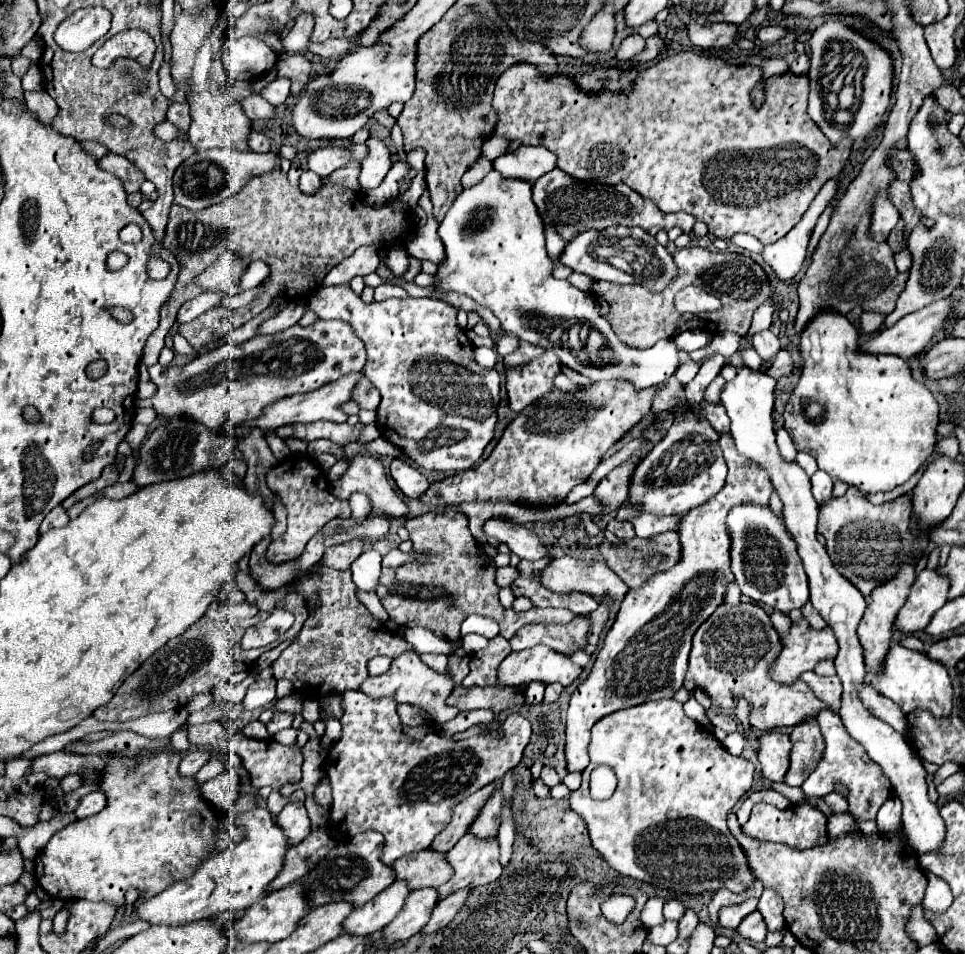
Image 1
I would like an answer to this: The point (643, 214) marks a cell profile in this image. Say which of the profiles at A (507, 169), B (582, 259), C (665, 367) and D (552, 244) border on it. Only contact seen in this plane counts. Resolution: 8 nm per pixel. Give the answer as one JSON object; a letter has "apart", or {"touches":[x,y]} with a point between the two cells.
{"A":{"touches":[543,174]},"B":{"touches":[614,225]},"C":{"touches":[535,205]},"D":{"touches":[556,231]}}

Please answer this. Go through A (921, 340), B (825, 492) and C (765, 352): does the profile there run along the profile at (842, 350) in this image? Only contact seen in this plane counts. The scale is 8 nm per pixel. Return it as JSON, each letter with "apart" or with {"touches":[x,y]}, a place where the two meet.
{"A":{"touches":[881,354]},"B":{"touches":[826,473]},"C":"apart"}

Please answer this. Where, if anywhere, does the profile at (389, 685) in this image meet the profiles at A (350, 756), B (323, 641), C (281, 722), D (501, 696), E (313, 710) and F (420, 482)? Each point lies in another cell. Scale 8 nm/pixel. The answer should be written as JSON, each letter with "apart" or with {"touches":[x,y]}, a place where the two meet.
{"A":{"touches":[378,697]},"B":{"touches":[403,652]},"C":"apart","D":{"touches":[450,705]},"E":"apart","F":"apart"}

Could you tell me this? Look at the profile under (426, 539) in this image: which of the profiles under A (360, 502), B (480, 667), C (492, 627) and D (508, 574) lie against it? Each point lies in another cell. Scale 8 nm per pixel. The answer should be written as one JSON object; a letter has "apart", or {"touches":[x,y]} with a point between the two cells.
{"A":"apart","B":{"touches":[504,637]},"C":{"touches":[483,616]},"D":{"touches":[495,579]}}

